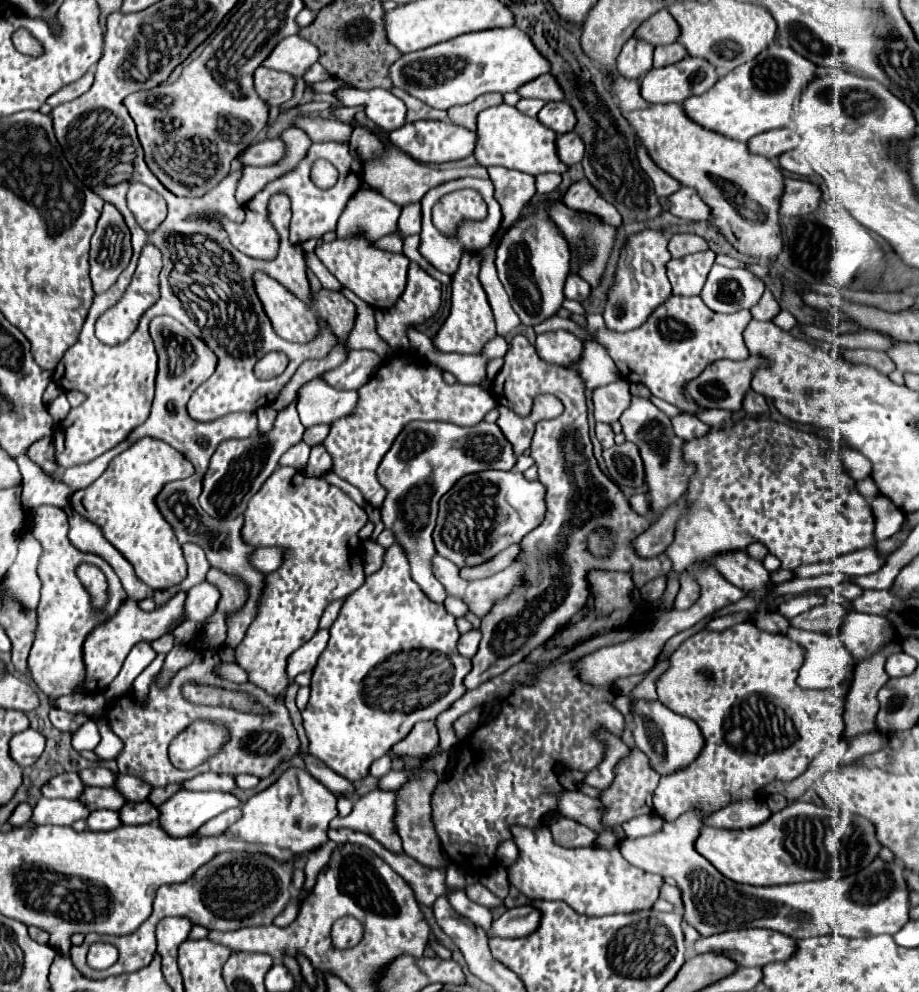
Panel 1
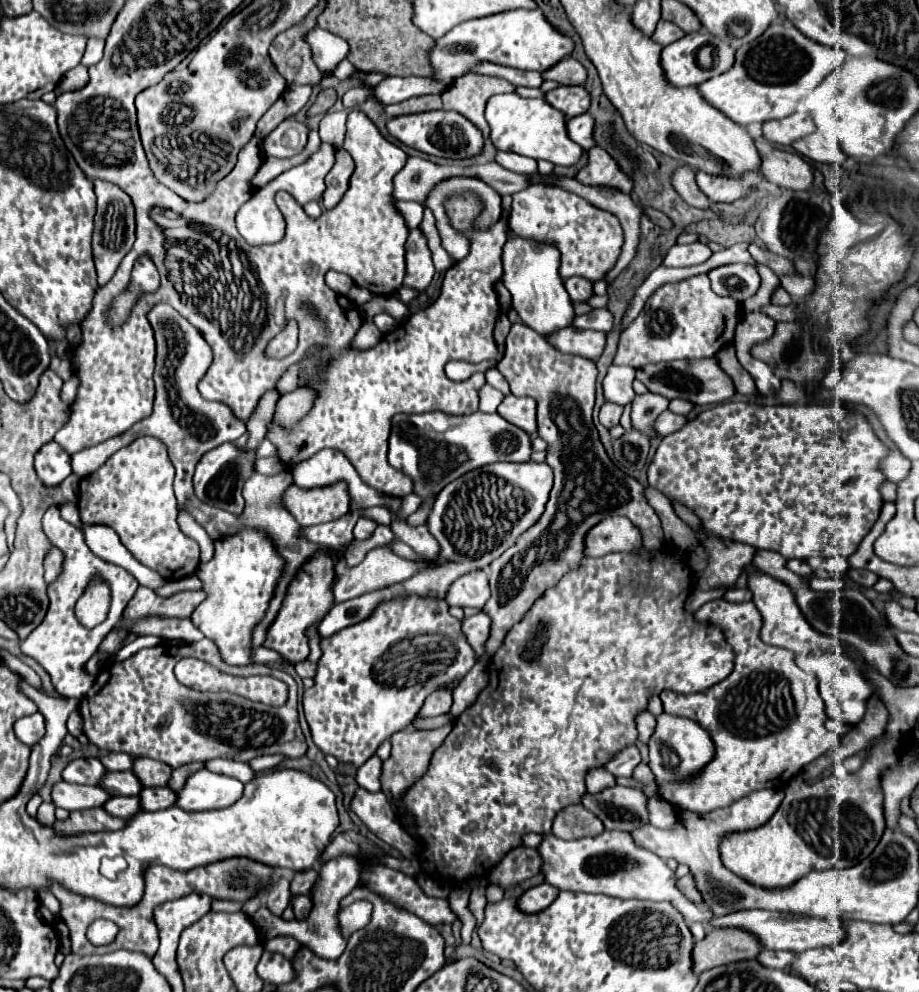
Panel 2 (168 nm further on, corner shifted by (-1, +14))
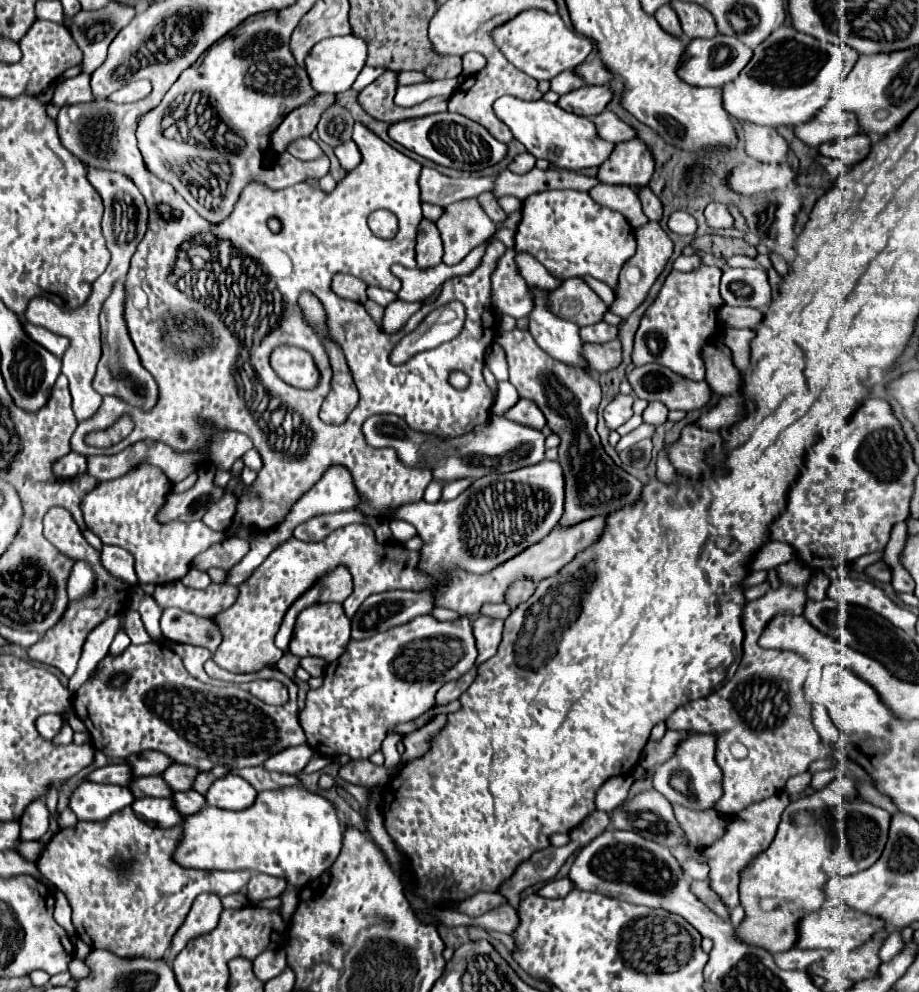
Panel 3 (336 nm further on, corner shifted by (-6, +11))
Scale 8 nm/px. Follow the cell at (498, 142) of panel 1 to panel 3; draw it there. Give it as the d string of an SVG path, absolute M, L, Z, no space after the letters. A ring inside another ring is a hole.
M504 95L494 103L494 113L500 121L504 121L504 125L508 125L514 139L522 143L528 153L532 153L536 159L546 159L560 169L578 171L586 167L600 167L614 149L612 143L596 137L594 123L590 119L568 113L558 105L546 103L542 99L520 101Z

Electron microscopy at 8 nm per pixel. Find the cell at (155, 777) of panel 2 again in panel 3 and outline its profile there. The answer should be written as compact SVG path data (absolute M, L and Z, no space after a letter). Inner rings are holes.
M172 763L164 771L164 775L160 775L160 777L164 777L164 781L168 781L172 791L188 791L192 787L192 781L194 781L196 775L198 775L198 769L194 769L190 765Z

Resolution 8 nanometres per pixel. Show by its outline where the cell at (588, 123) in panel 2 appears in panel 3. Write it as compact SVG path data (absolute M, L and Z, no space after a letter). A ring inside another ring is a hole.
M604 111L596 117L592 117L592 123L596 125L596 133L612 143L622 143L634 139L634 129L628 127L624 121L620 121L612 111Z

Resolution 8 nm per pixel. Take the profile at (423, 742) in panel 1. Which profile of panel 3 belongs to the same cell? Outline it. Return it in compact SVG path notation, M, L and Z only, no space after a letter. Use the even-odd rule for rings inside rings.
M476 667L472 671L468 671L464 677L456 679L456 681L450 681L448 685L442 685L440 693L436 693L436 705L448 705L450 701L458 699L470 687L470 683L474 679L476 679Z

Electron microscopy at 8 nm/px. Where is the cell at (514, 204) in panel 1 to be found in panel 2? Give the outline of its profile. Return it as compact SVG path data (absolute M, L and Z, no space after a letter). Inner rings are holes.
M497 152L495 160L503 168L517 172L517 174L535 174L537 172L537 160L531 160L527 156L519 156L513 152Z

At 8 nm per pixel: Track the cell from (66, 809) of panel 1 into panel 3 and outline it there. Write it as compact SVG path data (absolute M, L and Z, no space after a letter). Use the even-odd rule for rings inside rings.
M82 783L70 797L70 809L82 821L102 821L134 801L128 787Z

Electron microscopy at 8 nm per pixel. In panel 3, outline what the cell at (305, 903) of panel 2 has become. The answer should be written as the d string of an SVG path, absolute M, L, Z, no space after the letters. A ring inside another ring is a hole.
M252 873L250 883L246 885L246 895L250 899L250 905L260 905L260 901L268 897L280 897L286 891L286 887L288 887L286 879L264 873Z

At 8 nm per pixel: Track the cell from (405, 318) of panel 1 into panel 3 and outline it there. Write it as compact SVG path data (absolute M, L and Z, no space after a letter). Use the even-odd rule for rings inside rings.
M422 219L416 239L416 263L418 269L430 269L442 263L442 239L432 221Z

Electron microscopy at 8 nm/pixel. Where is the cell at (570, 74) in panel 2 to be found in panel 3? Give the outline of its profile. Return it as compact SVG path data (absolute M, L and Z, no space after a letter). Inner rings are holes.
M600 59L584 61L574 71L576 71L576 75L580 75L584 79L586 85L608 85L608 81L612 79L612 73L604 67L604 63Z

